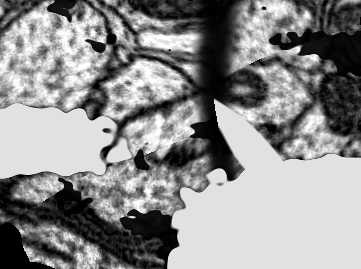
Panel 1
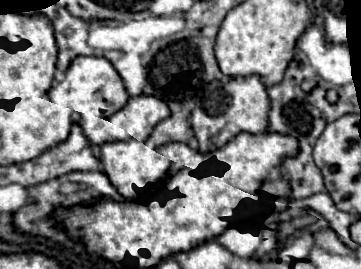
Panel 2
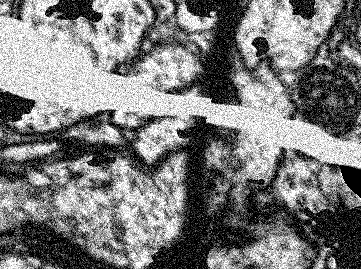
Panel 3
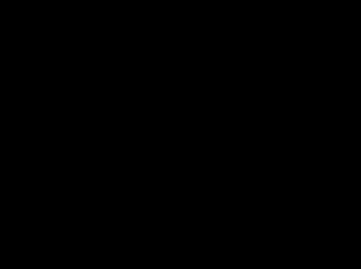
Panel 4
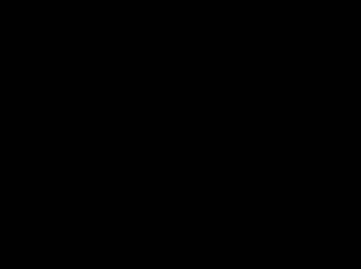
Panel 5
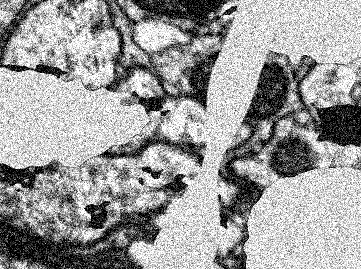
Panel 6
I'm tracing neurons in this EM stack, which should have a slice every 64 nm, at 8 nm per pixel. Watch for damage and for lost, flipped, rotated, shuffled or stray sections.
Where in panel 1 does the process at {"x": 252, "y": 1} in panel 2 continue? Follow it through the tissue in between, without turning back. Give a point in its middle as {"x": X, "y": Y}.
{"x": 258, "y": 36}

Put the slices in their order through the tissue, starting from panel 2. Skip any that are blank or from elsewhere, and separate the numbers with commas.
2, 1, 3, 6

